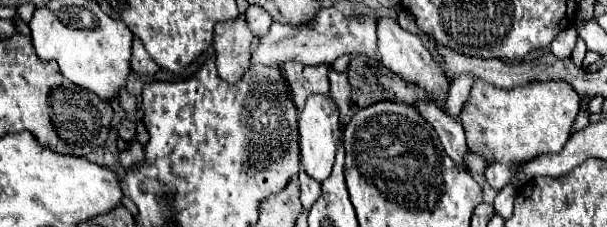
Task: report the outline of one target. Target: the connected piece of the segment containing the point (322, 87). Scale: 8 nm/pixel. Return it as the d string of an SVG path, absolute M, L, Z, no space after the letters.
M281 66L281 74L289 86L291 100L297 110L303 108L307 96L329 94L327 66Z

